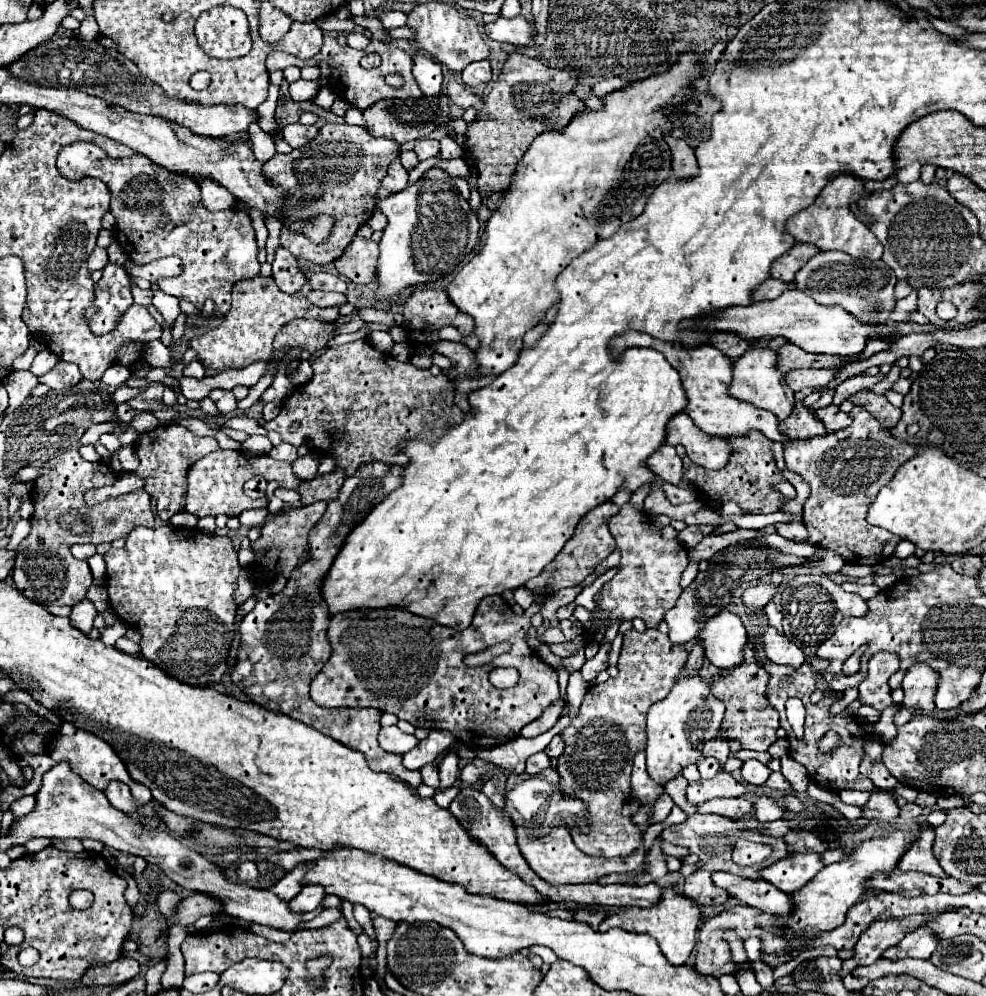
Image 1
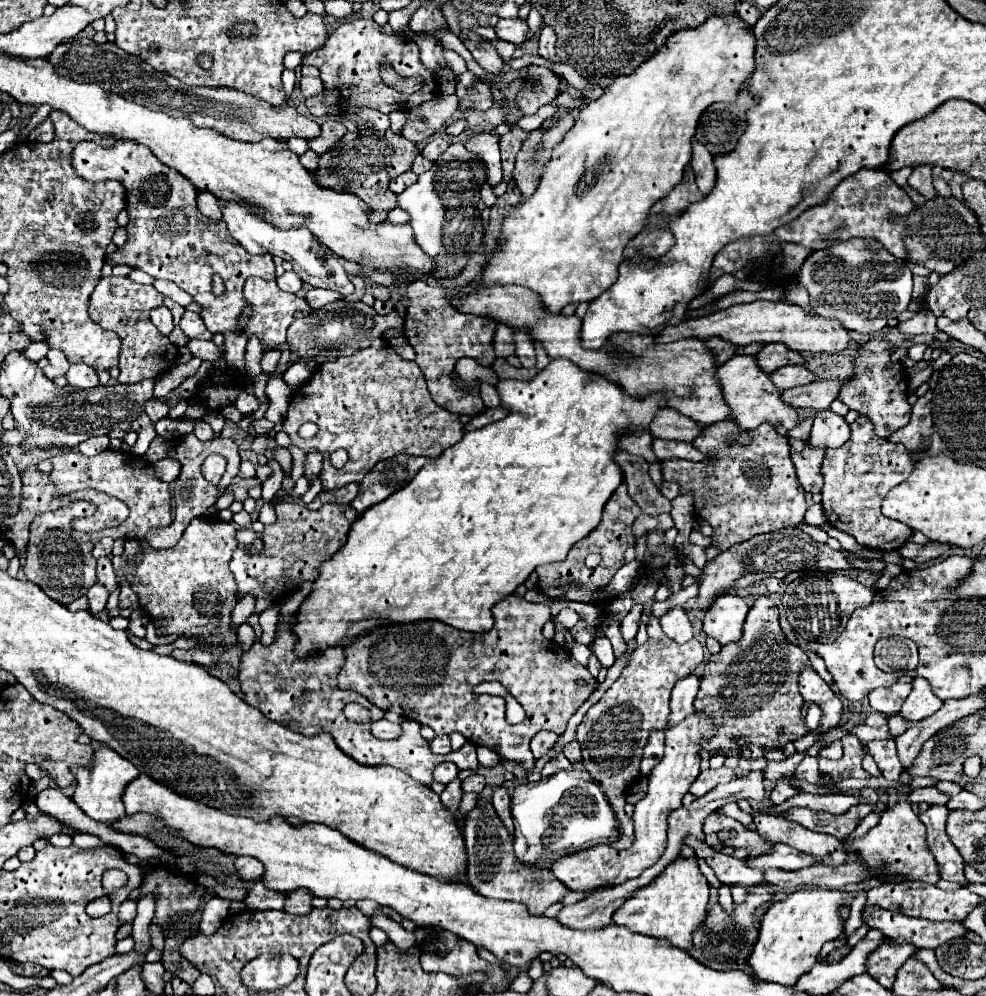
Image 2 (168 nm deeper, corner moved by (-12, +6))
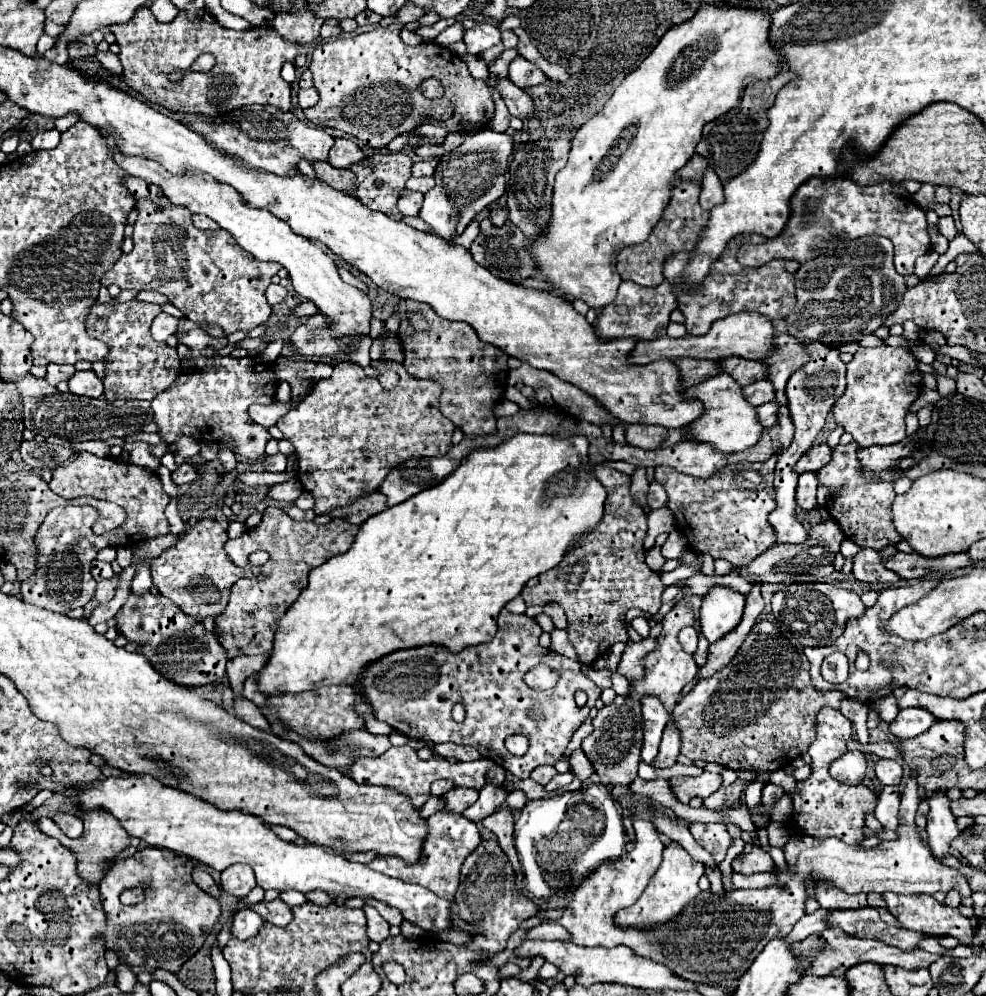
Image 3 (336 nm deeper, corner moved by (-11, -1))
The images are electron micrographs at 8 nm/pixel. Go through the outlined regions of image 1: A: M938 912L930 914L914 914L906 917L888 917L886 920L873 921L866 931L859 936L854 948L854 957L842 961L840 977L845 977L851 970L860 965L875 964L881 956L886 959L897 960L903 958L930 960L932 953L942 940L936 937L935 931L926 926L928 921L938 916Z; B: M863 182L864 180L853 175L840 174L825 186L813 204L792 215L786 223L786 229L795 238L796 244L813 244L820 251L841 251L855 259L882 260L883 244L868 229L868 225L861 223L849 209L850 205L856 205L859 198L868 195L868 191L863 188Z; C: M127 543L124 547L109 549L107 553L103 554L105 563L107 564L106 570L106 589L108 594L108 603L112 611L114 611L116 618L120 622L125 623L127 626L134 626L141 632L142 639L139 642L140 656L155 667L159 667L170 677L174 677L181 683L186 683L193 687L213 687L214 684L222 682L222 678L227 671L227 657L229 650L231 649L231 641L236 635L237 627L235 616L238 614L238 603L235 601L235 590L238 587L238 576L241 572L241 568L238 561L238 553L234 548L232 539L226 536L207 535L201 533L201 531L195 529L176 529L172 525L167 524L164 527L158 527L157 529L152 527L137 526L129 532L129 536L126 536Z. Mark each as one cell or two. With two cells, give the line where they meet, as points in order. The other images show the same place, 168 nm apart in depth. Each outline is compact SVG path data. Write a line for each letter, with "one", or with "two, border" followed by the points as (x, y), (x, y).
A: two, border (925, 926), (921, 925), (909, 932), (898, 943), (887, 948), (882, 955)
B: one
C: one

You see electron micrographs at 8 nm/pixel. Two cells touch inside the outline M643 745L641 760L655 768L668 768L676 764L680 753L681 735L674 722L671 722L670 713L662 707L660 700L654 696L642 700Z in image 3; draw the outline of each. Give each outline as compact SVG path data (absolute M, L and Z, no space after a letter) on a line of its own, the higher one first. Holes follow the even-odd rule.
M654 696L642 700L642 719L643 719L643 745L641 751L641 760L646 764L654 765L654 759L658 757L659 745L662 739L662 733L667 723L671 722L670 713L662 707L660 700Z
M669 722L664 727L659 745L658 757L654 759L655 768L668 768L676 764L680 753L681 735L674 722Z

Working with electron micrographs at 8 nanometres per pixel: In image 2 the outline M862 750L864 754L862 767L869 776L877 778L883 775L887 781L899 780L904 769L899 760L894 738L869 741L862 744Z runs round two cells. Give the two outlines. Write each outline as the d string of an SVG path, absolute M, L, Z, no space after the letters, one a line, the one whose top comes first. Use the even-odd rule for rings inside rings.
M894 738L884 739L883 741L873 740L866 743L868 751L877 762L883 777L887 781L898 781L903 772L901 760L899 760L896 741Z
M862 744L862 750L864 754L862 759L863 769L867 771L867 773L869 773L869 776L876 777L876 778L881 776L882 773L880 773L880 769L877 765L877 762L875 762L873 756L869 754L867 744Z

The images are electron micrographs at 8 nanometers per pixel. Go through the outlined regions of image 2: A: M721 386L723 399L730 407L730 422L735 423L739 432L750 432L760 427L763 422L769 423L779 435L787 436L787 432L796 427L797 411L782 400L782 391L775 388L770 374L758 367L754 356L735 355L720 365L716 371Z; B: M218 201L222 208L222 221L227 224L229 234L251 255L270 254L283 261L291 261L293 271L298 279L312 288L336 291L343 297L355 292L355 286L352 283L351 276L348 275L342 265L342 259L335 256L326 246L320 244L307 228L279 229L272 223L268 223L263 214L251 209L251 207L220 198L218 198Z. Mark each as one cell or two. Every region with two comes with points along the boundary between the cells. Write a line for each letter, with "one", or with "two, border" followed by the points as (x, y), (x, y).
A: one
B: one

